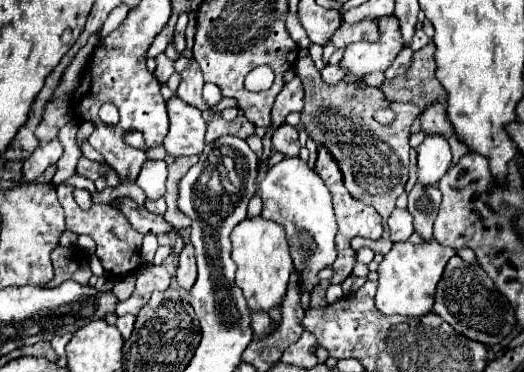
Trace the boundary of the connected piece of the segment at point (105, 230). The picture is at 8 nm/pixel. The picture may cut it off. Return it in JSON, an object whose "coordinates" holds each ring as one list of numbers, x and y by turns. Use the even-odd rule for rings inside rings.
{"coordinates":[[60,184,58,188,58,202,64,208,64,216,66,216,66,228,74,234,88,234,94,238,96,242,96,256,104,266,104,272,110,276,126,276,130,272,136,272,142,266,142,258,140,258,140,248,142,248,142,234,136,232,128,220,124,218,124,214,116,208,112,208,110,204,94,204,88,210,82,210,74,198,72,186,64,186]]}

